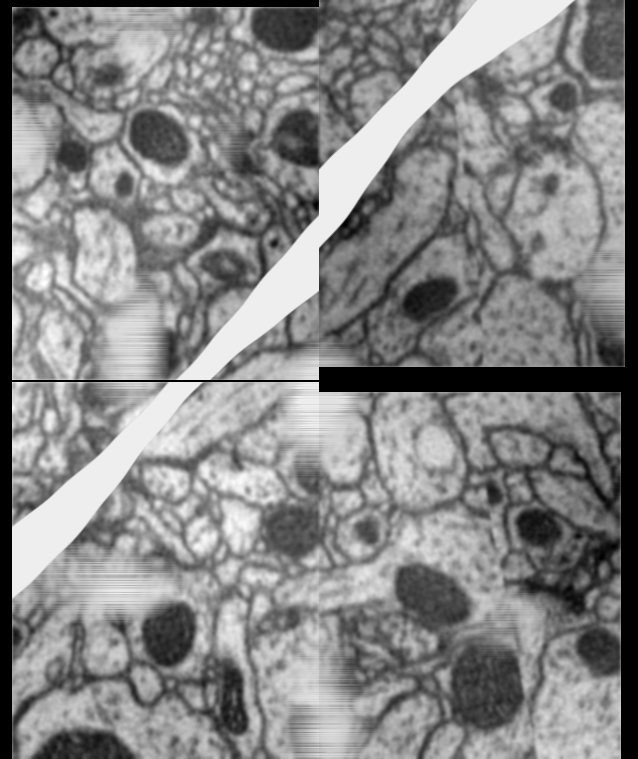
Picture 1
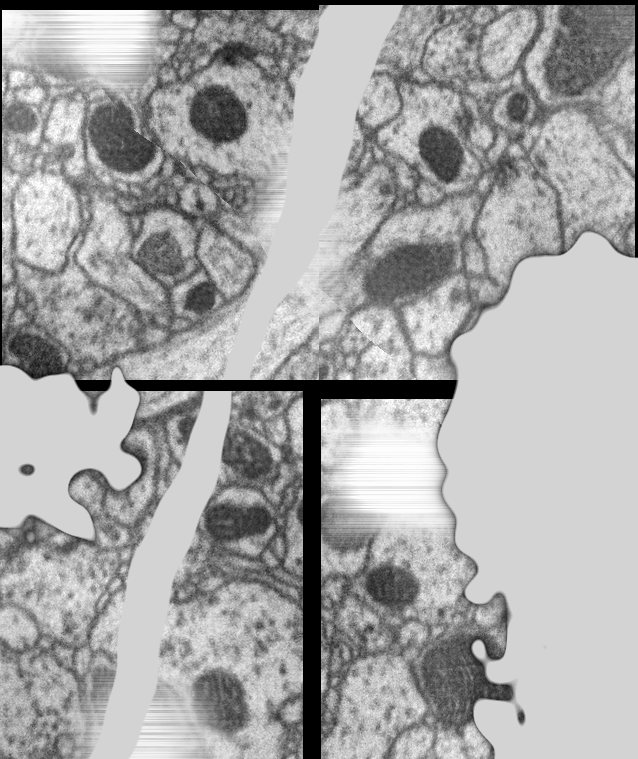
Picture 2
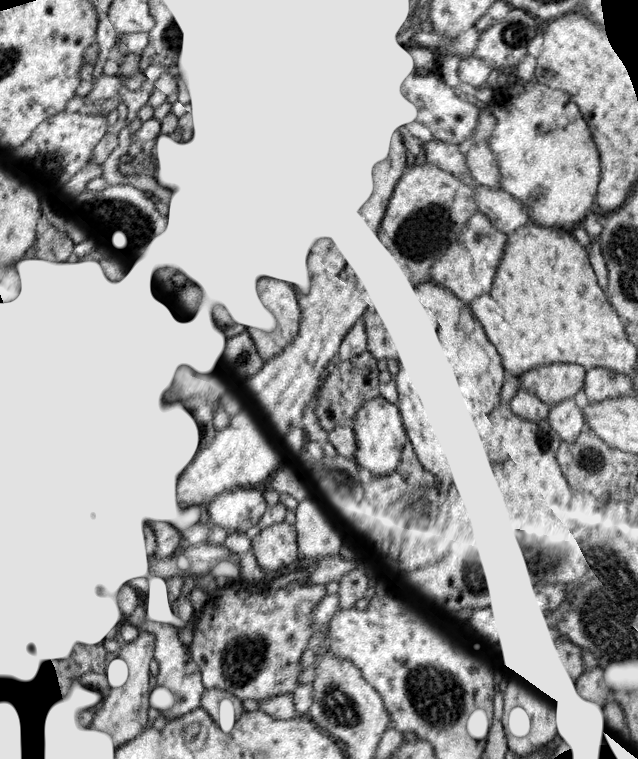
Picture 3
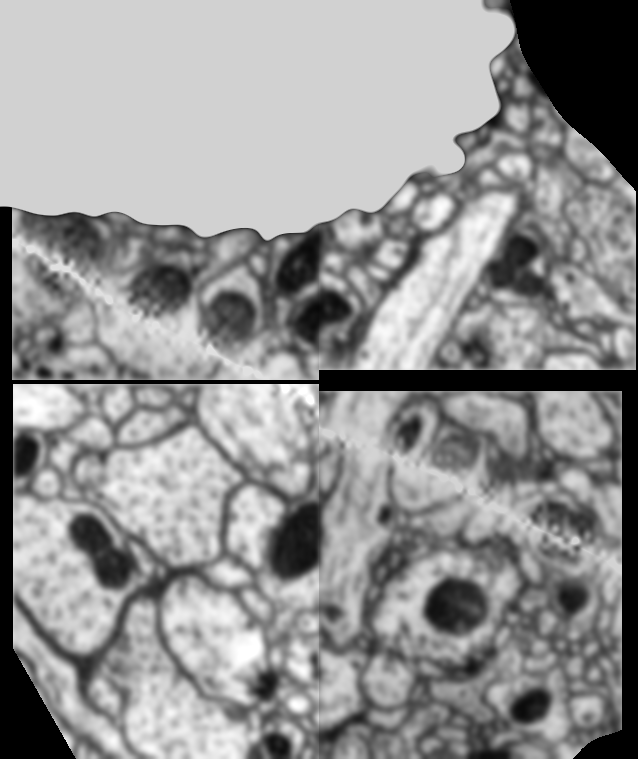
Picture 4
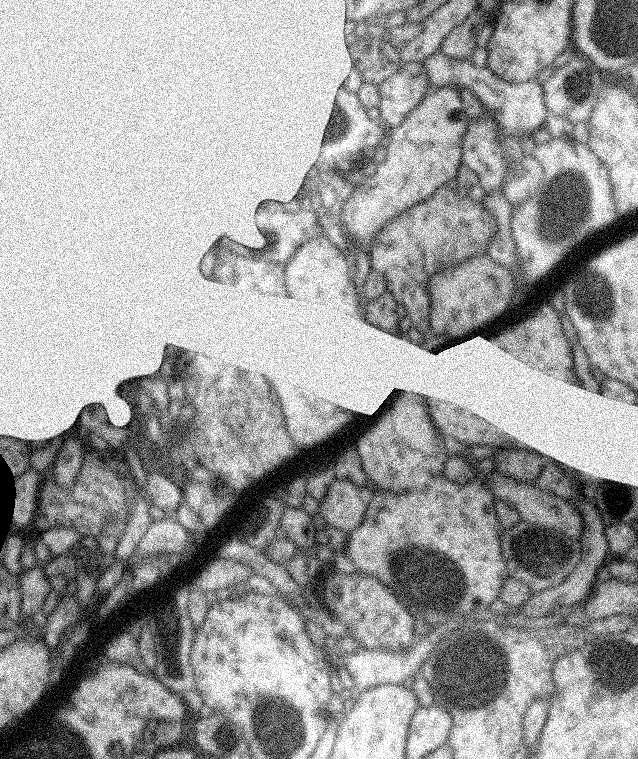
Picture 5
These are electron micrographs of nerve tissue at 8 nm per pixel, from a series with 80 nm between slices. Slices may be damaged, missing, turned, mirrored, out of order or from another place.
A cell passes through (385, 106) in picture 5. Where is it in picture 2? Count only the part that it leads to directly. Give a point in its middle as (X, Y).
(376, 99)

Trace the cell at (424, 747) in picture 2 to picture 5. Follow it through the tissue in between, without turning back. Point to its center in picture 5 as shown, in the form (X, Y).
(430, 729)

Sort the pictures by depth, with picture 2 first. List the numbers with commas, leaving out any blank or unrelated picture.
2, 4, 3, 1, 5

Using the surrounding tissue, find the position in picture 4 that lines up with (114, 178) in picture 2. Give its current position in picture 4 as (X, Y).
(535, 495)

